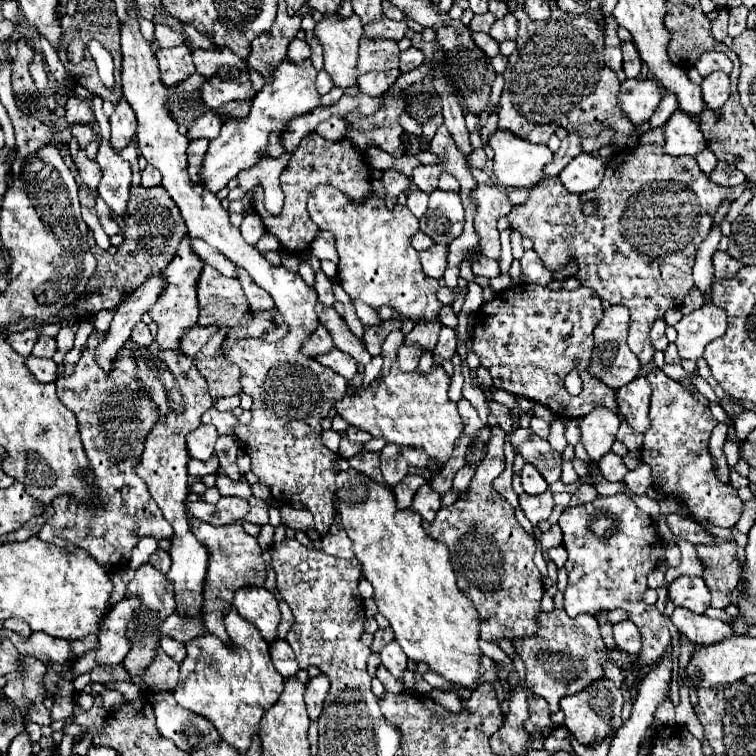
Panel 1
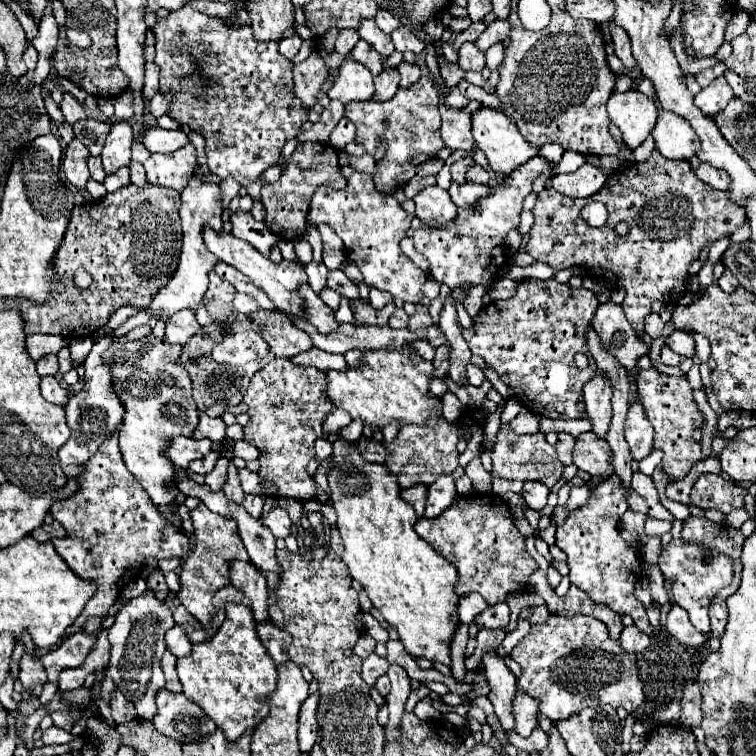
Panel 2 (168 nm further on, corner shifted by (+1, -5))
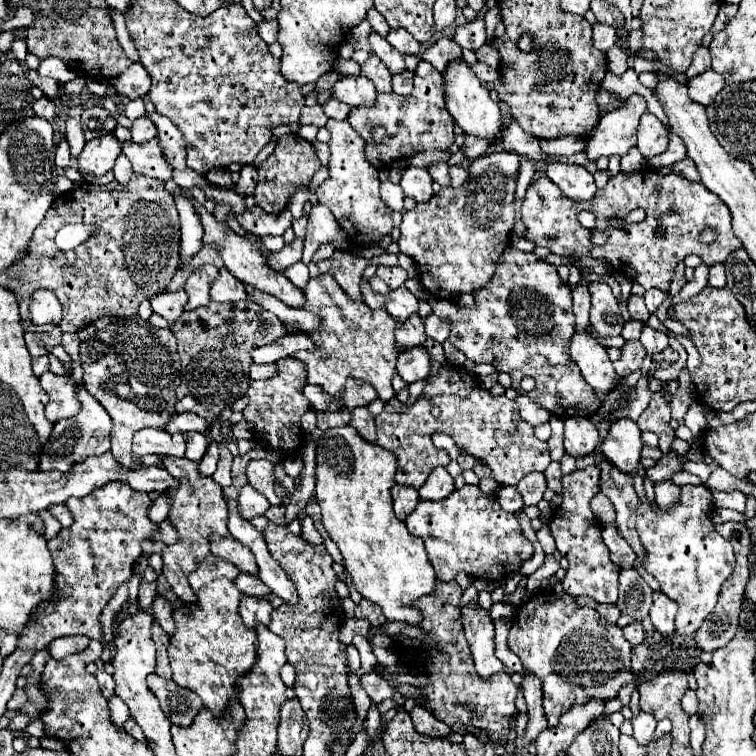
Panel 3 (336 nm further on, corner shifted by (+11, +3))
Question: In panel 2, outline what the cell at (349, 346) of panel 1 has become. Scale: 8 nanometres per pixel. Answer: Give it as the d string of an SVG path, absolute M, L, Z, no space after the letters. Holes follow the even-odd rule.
M309 284L299 286L299 296L303 296L303 308L307 308L307 320L321 334L329 334L339 326L337 320L335 320L333 310L321 302L321 298L311 290Z

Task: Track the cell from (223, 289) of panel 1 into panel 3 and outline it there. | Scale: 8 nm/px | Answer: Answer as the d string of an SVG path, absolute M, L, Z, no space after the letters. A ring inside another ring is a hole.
M205 264L201 268L197 268L185 282L185 292L189 294L189 300L185 304L185 310L193 310L199 306L207 306L211 302L209 298L209 290L213 280L217 278L219 270L213 264Z

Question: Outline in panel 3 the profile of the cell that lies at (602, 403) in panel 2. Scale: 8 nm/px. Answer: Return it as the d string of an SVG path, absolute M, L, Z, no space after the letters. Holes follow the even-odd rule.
M575 334L569 350L595 396L605 396L617 386L619 376L613 370L613 362L591 334Z

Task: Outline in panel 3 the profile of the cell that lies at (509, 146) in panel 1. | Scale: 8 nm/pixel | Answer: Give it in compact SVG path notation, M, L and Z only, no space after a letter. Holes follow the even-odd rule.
M457 60L455 64L449 64L449 68L445 72L445 78L447 78L447 98L445 98L447 100L447 110L453 116L455 124L469 136L479 136L479 138L491 140L491 146L493 146L495 140L501 136L503 122L501 122L501 110L489 98L487 88L475 78L471 68L463 60Z

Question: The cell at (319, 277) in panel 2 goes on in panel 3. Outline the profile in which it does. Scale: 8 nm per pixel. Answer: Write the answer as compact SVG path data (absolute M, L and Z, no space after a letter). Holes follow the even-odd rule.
M315 204L309 212L309 226L307 226L307 236L305 236L305 250L303 250L303 264L309 264L313 254L321 244L333 242L337 234L337 250L349 250L349 242L345 240L345 234L341 232L341 226L333 220L333 214L321 206Z

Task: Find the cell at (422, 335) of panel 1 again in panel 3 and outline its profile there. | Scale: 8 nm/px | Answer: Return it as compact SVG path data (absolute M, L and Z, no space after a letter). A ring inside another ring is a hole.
M401 286L397 290L391 290L387 296L385 310L399 322L405 322L411 314L417 314L417 298L405 286Z

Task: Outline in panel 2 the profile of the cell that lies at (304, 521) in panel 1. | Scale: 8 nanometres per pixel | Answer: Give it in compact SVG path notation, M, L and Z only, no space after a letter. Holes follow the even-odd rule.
M279 506L269 510L269 514L263 518L263 524L273 532L275 538L287 538L291 534L291 518Z

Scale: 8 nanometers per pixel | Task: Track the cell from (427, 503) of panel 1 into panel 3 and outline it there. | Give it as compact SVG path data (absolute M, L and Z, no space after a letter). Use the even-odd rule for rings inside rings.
M439 466L429 474L425 484L419 488L419 498L421 500L443 500L453 490L455 490L453 476L443 466Z

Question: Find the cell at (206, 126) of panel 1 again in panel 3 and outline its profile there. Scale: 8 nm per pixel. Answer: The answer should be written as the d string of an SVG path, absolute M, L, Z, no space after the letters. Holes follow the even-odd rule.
M141 116L141 118L133 120L131 132L133 132L133 142L135 144L145 144L145 142L149 142L157 136L157 128L147 116Z

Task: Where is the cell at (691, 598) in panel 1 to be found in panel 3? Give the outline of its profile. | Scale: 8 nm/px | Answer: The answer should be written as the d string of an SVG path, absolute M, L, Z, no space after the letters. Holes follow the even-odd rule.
M685 484L681 500L669 510L653 510L647 500L637 506L637 530L645 546L647 560L645 570L655 576L661 592L671 600L677 600L679 614L675 618L677 632L693 636L709 612L717 604L717 592L721 584L731 576L735 554L723 536L713 530L711 520L713 504L705 486Z

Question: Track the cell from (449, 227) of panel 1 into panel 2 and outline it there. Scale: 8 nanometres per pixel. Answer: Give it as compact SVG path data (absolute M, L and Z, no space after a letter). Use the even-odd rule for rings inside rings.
M427 186L419 190L413 202L417 206L417 218L429 226L443 226L453 222L457 216L457 206L451 202L449 192L439 186Z

